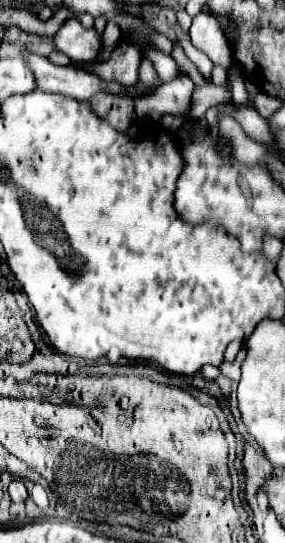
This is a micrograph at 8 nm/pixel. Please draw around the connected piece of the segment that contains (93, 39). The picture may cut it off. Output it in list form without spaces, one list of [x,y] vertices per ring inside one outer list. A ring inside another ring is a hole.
[[[69,19],[65,27],[55,35],[59,51],[71,57],[75,63],[99,63],[103,39],[95,29],[85,29],[77,19]]]

